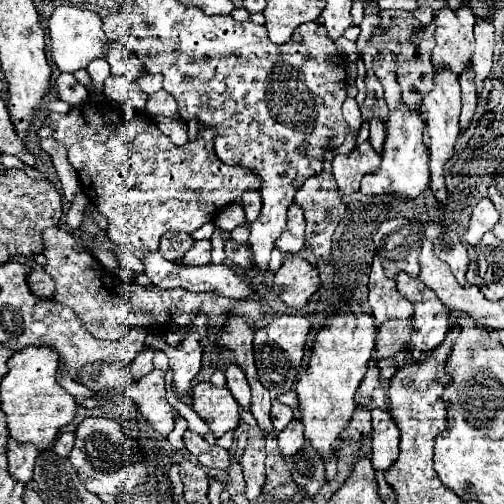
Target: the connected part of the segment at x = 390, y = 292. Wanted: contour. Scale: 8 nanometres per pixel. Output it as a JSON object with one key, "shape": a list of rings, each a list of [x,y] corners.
{"shape":[[[377,256],[369,276],[369,306],[371,314],[379,322],[391,318],[411,318],[411,302],[399,296],[395,282],[383,274],[383,266]]]}

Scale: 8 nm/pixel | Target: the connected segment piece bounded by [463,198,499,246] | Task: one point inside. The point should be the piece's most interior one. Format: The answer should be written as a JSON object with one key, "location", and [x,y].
{"location":[484,216]}

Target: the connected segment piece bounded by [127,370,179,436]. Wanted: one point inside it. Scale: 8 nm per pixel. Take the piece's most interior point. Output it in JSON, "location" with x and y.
{"location":[149,392]}

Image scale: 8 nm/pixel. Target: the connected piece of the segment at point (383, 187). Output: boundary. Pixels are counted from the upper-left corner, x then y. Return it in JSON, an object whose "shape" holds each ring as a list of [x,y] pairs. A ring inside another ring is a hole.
{"shape":[[[377,56],[373,60],[373,72],[379,78],[381,86],[385,88],[385,102],[389,106],[389,122],[387,122],[387,140],[385,140],[385,150],[383,150],[383,162],[379,170],[371,176],[365,176],[361,180],[361,192],[363,194],[397,194],[407,200],[415,200],[425,188],[430,180],[429,152],[421,140],[421,132],[425,132],[425,122],[421,114],[413,114],[401,100],[399,84],[395,80],[395,56]]]}

